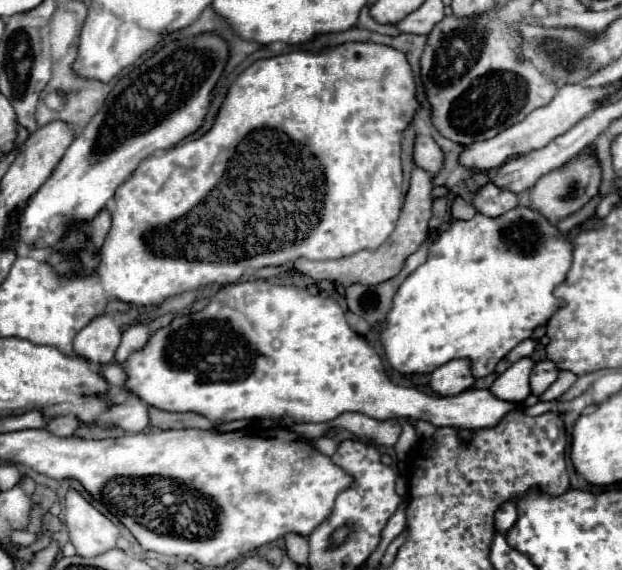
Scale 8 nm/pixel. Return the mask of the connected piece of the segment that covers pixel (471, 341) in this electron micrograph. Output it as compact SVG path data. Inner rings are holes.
M515 207L511 211L505 211L503 215L499 217L485 217L481 213L475 213L473 219L469 221L453 221L451 229L449 231L443 231L439 235L439 239L429 247L429 257L423 265L419 265L399 287L395 299L393 299L393 309L389 311L387 315L387 327L385 331L381 333L381 343L385 347L385 355L387 355L387 361L389 365L399 371L399 373L433 373L439 365L445 365L447 361L453 361L453 359L471 359L471 369L473 369L473 375L475 377L485 377L489 373L495 371L497 363L521 341L529 339L533 335L533 331L537 327L543 327L551 315L563 307L563 301L557 299L553 295L553 289L557 285L561 285L569 273L569 267L571 267L571 241L567 239L567 233L561 233L557 229L557 225L553 225L551 221L547 221L547 217L543 217L541 213L535 213L535 209L531 207Z

